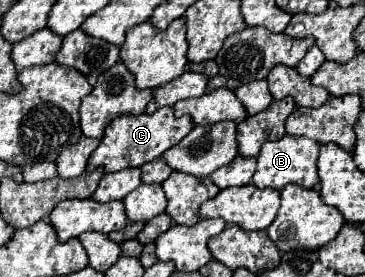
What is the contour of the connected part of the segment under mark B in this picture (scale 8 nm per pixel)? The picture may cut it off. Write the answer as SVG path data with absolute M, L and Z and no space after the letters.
M285 135L279 141L267 141L261 147L261 153L257 157L257 171L253 175L253 183L259 189L273 187L273 189L283 189L289 183L297 183L301 187L313 187L319 183L317 177L317 157L319 157L319 147L321 143L307 139L307 137L293 137Z

